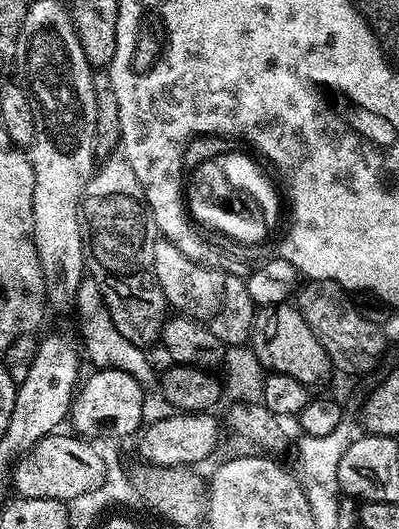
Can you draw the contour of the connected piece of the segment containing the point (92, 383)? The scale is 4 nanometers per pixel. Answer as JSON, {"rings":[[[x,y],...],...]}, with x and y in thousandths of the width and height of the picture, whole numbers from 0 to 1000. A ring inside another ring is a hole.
{"rings":[[[251,696],[228,705],[218,718],[213,713],[203,720],[175,766],[170,794],[185,800],[183,815],[206,828],[326,824],[336,815],[338,822],[358,807],[356,769],[366,764],[348,713],[298,696]]]}

